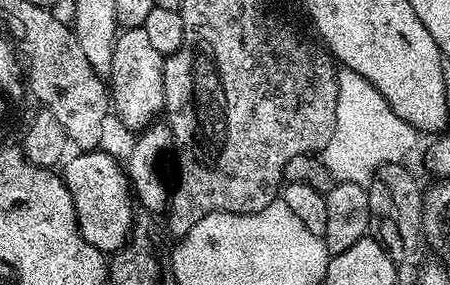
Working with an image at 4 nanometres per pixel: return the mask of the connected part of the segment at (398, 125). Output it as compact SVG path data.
M341 68L338 83L338 115L334 123L334 135L322 150L324 166L337 182L359 181L367 183L383 165L395 165L416 145L418 130L406 119L398 119L386 103L386 99L362 75Z

